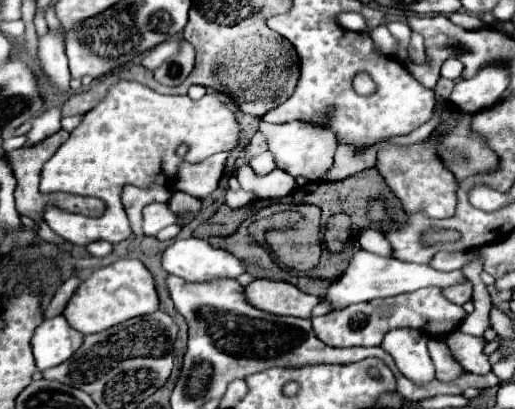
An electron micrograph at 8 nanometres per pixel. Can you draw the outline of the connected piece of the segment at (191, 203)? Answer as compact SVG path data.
M175 191L169 199L169 205L171 209L175 209L175 213L191 213L191 217L195 217L199 211L201 211L201 201L187 195L187 193L181 193L181 191Z

